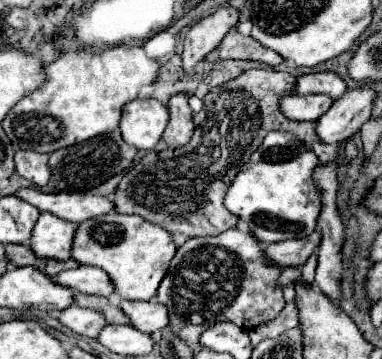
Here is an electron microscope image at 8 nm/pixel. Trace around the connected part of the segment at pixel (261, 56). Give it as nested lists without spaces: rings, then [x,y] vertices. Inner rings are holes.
[[[232,29],[222,39],[222,43],[212,53],[208,53],[208,59],[204,59],[204,61],[214,63],[220,59],[250,59],[250,61],[260,61],[260,63],[268,63],[268,65],[280,65],[284,61],[280,55],[266,49],[256,39],[244,37],[236,29]]]

